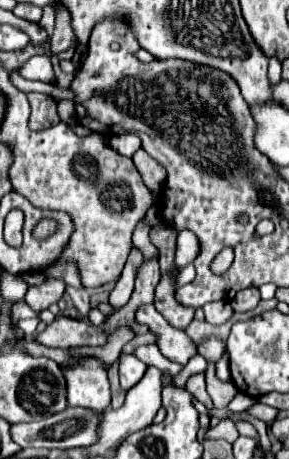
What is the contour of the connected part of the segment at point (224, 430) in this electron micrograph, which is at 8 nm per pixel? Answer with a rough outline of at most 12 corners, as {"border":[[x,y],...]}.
{"border":[[223,419],[209,429],[209,439],[233,443],[239,431],[231,421]]}

